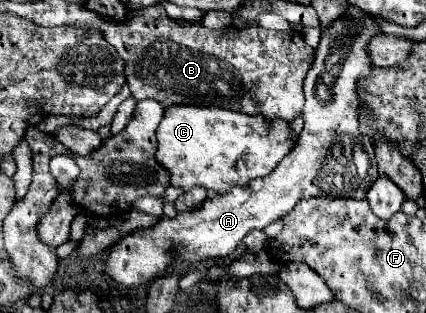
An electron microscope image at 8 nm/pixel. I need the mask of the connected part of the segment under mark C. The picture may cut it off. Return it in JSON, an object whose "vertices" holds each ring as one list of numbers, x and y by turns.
{"vertices":[[168,106,156,130,156,138,156,160,170,174,170,182,184,192,192,186,204,186,226,194,232,186,246,186,254,178,268,176,294,148,288,122,280,122,278,118,268,122,260,116,218,106]]}

